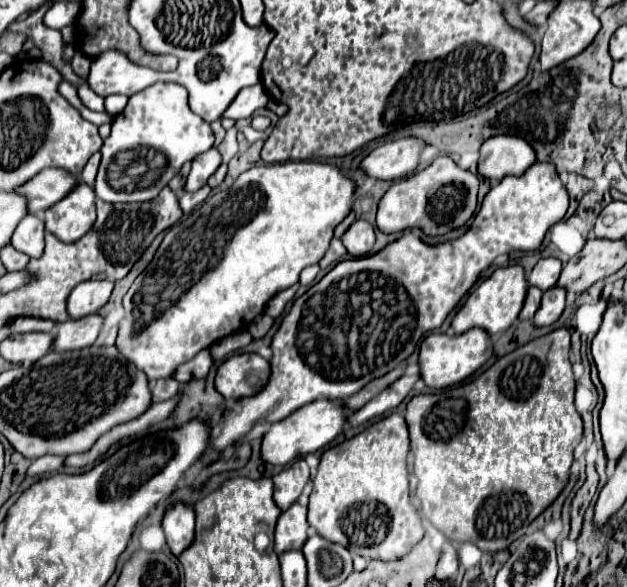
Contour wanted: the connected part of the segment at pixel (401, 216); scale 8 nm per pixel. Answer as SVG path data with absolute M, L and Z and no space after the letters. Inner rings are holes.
M449 155L437 157L423 171L413 173L401 181L395 181L379 201L377 227L383 233L399 233L405 229L419 229L427 237L443 237L455 229L467 225L477 211L479 177L461 169ZM453 183L453 193L451 185Z

